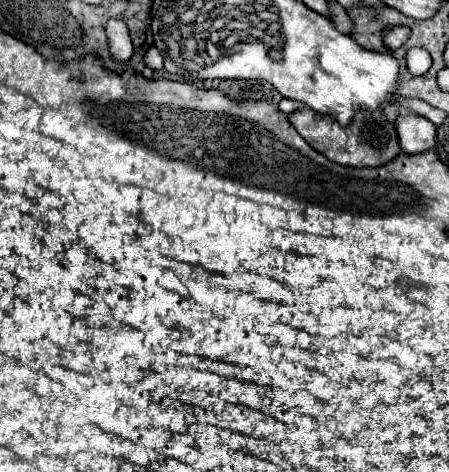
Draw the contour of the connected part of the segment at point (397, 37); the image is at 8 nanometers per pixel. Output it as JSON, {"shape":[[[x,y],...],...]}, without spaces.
{"shape":[[[392,26],[392,28],[388,28],[388,30],[384,32],[382,42],[384,42],[384,46],[386,46],[388,50],[396,50],[396,48],[400,48],[400,46],[408,40],[408,36],[410,36],[408,26]]]}

